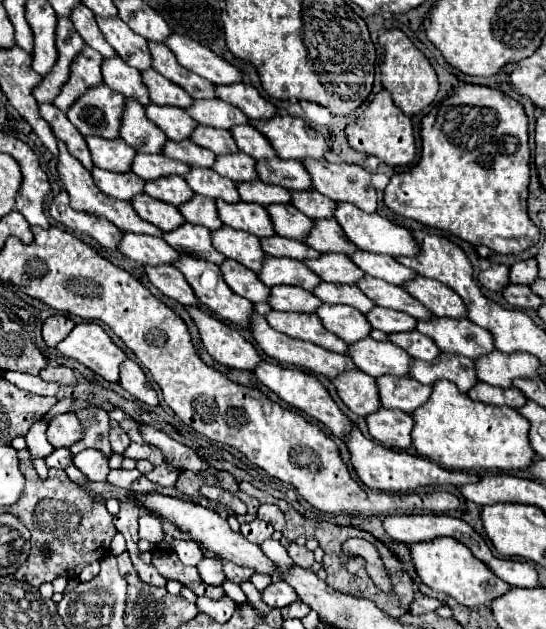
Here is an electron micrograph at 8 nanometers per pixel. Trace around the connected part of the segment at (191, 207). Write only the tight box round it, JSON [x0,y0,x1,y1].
[180,194,224,232]

